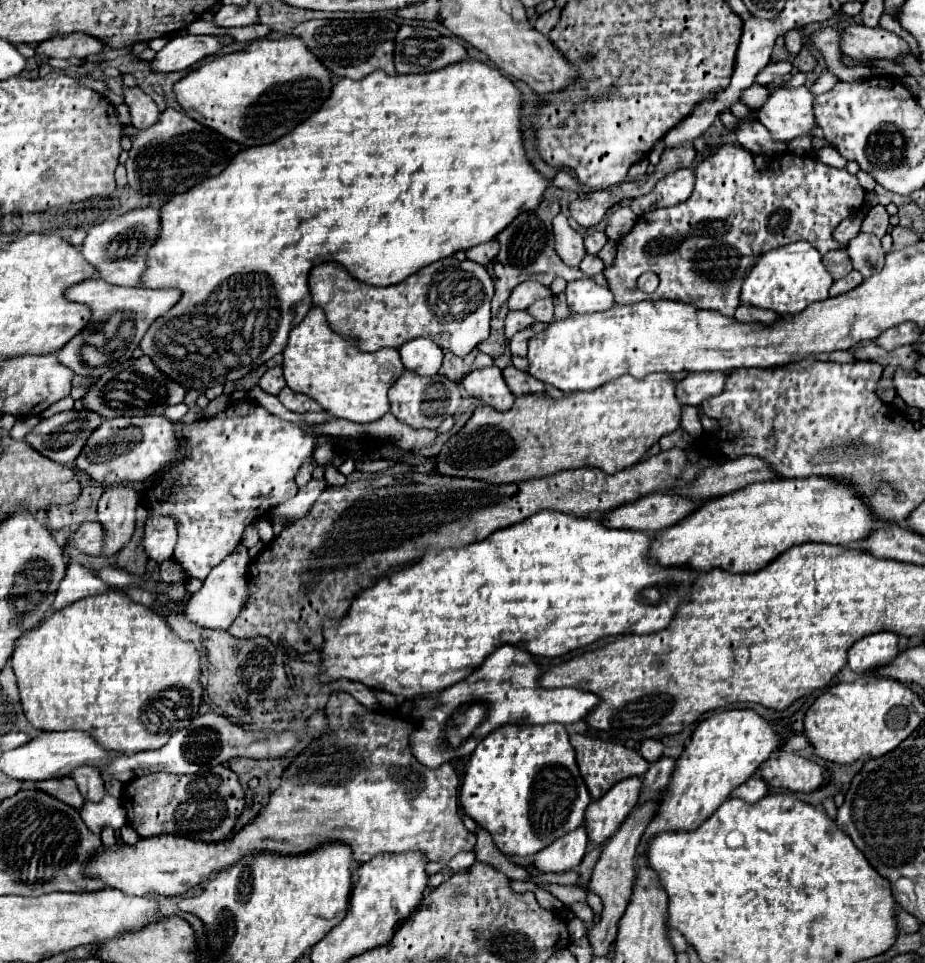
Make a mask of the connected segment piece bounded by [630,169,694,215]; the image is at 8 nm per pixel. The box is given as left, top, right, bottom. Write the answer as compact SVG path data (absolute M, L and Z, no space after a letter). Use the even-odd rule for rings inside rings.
M680 169L656 183L656 187L642 197L632 199L632 211L636 215L648 213L656 207L672 207L680 201L686 201L694 189L694 171L692 169Z

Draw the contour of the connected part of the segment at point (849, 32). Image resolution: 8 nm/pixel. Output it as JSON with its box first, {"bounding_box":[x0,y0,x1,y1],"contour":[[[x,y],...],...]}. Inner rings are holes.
{"bounding_box":[840,25,908,61],"contour":[[[850,25],[844,29],[840,49],[856,61],[876,61],[876,59],[898,59],[908,55],[908,43],[896,33],[882,27]]]}

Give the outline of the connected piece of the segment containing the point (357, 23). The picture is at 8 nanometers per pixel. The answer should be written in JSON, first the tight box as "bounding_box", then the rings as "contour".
{"bounding_box":[294,19,398,79],"contour":[[[314,19],[294,27],[294,35],[302,37],[310,51],[338,77],[362,79],[376,69],[384,69],[388,75],[396,75],[392,53],[398,23],[390,19]]]}

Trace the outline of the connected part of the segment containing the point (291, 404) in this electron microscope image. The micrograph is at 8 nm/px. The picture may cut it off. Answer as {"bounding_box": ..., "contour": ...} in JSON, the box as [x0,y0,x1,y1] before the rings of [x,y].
{"bounding_box":[278,387,322,413],"contour":[[[284,387],[280,393],[278,393],[278,399],[282,401],[282,405],[290,411],[296,411],[296,413],[306,413],[306,411],[322,411],[322,407],[312,401],[310,397],[302,395],[302,393],[296,393],[288,387]]]}

